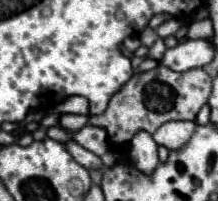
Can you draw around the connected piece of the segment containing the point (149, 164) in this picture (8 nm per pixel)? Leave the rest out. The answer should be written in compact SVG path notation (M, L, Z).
M139 131L131 143L129 143L129 155L133 159L133 165L143 175L153 175L153 171L159 167L157 157L157 145L153 143L151 135L145 135L145 131Z

